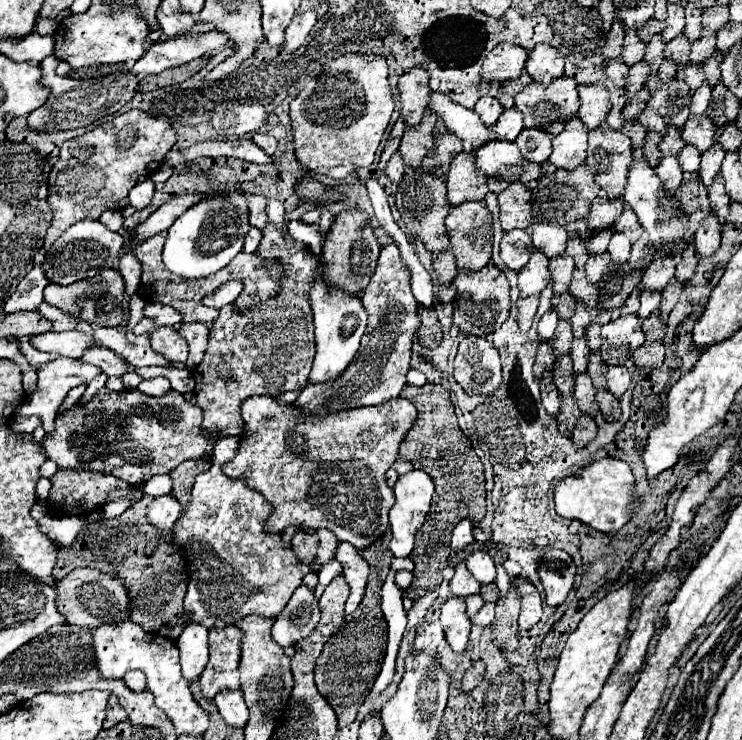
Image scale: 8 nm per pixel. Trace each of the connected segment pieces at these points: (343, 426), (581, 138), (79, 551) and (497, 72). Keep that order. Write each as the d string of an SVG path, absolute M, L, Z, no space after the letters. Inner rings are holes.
M254 395L241 406L245 423L240 449L224 473L228 477L242 477L252 489L266 495L274 513L268 519L268 531L284 531L288 525L306 525L310 529L330 529L340 541L348 541L358 551L372 545L388 527L388 511L394 505L394 493L386 485L384 473L398 457L398 447L416 419L416 409L402 397L384 401L380 405L344 409L326 417L306 417L302 409L292 403L284 405L268 395Z
M572 117L564 131L554 137L554 151L550 155L550 163L558 169L576 169L586 161L586 141L588 129L580 123L578 117Z
M144 495L138 503L134 503L120 517L104 519L90 523L84 527L76 541L68 547L58 547L58 563L54 567L54 579L60 581L64 577L64 569L76 567L96 567L108 571L110 575L120 575L132 595L132 613L130 619L144 627L146 631L158 631L166 623L184 623L184 595L188 589L188 573L184 557L178 547L174 547L174 527L164 535L158 533L154 525L150 525L146 517L146 507L150 503L150 495ZM156 541L156 549L152 555L146 555L146 543Z
M508 41L498 43L482 65L482 79L488 79L488 81L516 79L524 69L526 57L528 57L528 51L524 47Z

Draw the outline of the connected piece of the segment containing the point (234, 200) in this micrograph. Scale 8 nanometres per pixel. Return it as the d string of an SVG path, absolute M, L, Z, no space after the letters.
M214 165L210 169L210 183L214 183L214 187L204 195L204 199L182 213L168 229L168 239L162 253L168 271L188 279L208 277L224 269L242 251L244 237L250 231L248 199L240 189L236 171L228 165Z

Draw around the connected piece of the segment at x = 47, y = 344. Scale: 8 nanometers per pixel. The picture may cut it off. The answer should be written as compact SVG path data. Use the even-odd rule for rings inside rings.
M48 331L44 335L34 335L32 343L36 343L36 349L52 355L82 357L88 349L94 347L96 341L92 339L92 335L86 335L82 331L62 331L62 333Z

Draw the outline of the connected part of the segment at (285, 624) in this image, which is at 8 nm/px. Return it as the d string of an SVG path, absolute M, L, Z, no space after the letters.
M300 585L290 597L288 605L276 617L272 625L272 637L278 645L288 647L308 637L320 621L320 605L314 597L314 589Z

